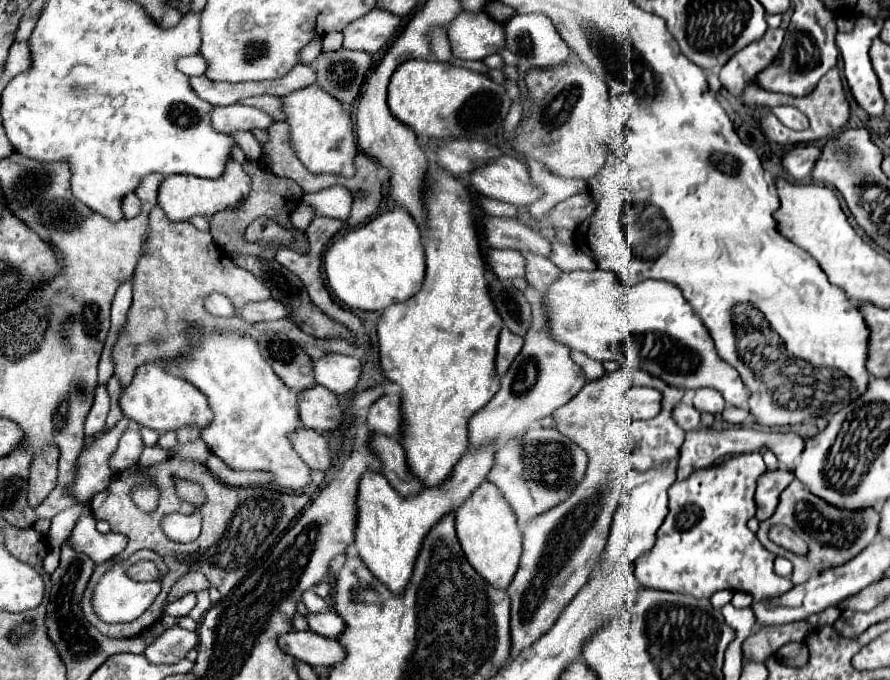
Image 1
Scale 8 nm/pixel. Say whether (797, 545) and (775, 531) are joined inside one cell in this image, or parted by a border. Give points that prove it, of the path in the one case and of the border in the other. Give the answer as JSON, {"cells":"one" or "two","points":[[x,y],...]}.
{"cells":"one","points":[[777,538]]}

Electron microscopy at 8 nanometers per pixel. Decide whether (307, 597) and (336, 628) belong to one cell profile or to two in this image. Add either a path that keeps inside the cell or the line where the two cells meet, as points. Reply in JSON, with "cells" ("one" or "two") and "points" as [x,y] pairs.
{"cells":"two","points":[[309,613],[325,612],[327,611],[327,609],[331,607]]}

